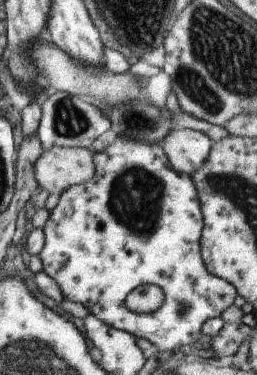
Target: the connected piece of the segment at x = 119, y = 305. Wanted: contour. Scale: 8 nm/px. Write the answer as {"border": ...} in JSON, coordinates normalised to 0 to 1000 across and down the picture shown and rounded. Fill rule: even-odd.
{"border":[[[459,357],[444,379],[401,403],[358,411],[358,421],[366,421],[366,443],[374,443],[374,459],[366,459],[358,480],[350,485],[327,485],[327,491],[272,496],[265,507],[241,512],[233,520],[218,555],[191,565],[191,581],[179,587],[167,608],[171,656],[152,677],[156,693],[163,693],[167,723],[214,747],[249,792],[288,808],[304,805],[311,811],[315,805],[319,816],[346,835],[377,843],[405,864],[506,885],[506,891],[537,896],[537,901],[568,901],[576,912],[607,923],[638,947],[712,939],[724,923],[774,907],[794,859],[817,853],[817,848],[856,845],[883,821],[911,813],[911,797],[922,789],[922,773],[903,757],[879,752],[868,741],[848,741],[817,731],[790,704],[778,637],[786,611],[794,608],[794,587],[751,475],[732,469],[732,464],[693,461],[669,448],[642,400],[619,381],[576,384],[576,379],[498,373],[475,357]],[[553,760],[599,760],[634,773],[638,808],[615,827],[580,835],[537,835],[514,832],[490,816],[498,784]]]}

